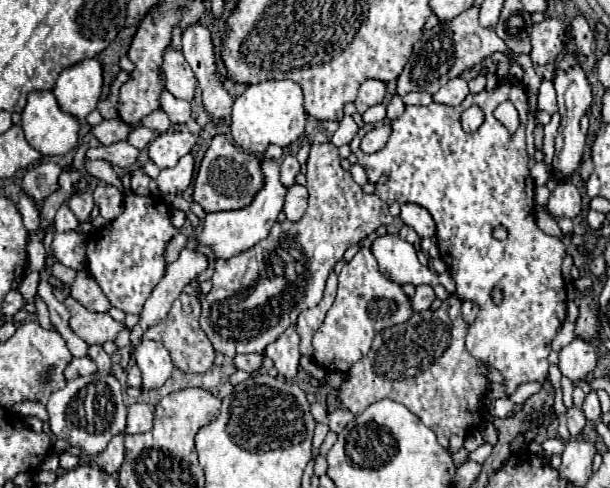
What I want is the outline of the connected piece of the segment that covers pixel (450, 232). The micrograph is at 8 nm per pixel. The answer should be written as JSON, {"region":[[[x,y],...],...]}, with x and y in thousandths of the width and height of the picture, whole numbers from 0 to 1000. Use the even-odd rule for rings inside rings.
{"region":[[[818,170],[808,191],[789,186],[785,195],[769,195],[756,215],[736,223],[730,215],[707,211],[700,219],[667,219],[664,232],[638,252],[641,277],[634,297],[618,314],[595,314],[592,309],[592,285],[602,268],[608,268],[615,256],[595,256],[582,285],[575,289],[575,309],[585,318],[589,338],[598,342],[605,371],[618,379],[615,395],[628,412],[651,412],[657,420],[664,416],[684,416],[697,424],[707,445],[716,457],[716,502],[723,531],[730,535],[736,559],[746,576],[746,605],[759,617],[775,617],[785,629],[782,658],[769,670],[766,682],[766,719],[785,736],[789,744],[798,744],[811,752],[825,768],[825,797],[831,809],[841,809],[841,801],[857,785],[884,781],[890,785],[900,764],[900,740],[897,727],[903,723],[903,699],[913,686],[916,670],[926,658],[926,576],[920,564],[920,535],[930,518],[926,498],[916,486],[903,486],[890,477],[874,441],[874,400],[877,400],[877,371],[867,359],[864,342],[864,309],[861,309],[861,252],[864,252],[864,199],[861,182],[838,170]],[[838,207],[844,223],[851,227],[851,264],[834,277],[834,264],[821,256],[808,227],[818,211]],[[772,215],[785,215],[795,232],[795,252],[779,273],[762,273],[756,260],[756,232],[769,223]],[[634,359],[634,375],[621,379],[621,363]],[[811,465],[828,465],[831,486],[825,494],[808,486]],[[818,588],[825,596],[825,617],[811,625],[805,617],[805,592]]]}

